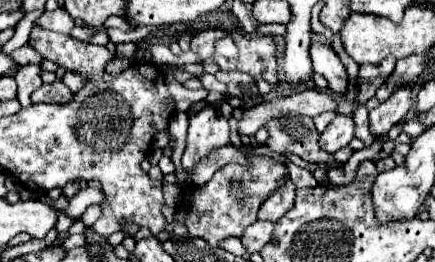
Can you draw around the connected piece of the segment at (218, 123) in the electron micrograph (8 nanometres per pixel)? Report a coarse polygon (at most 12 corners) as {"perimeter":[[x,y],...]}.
{"perimeter":[[207,106],[188,119],[182,167],[230,141],[230,127]]}

